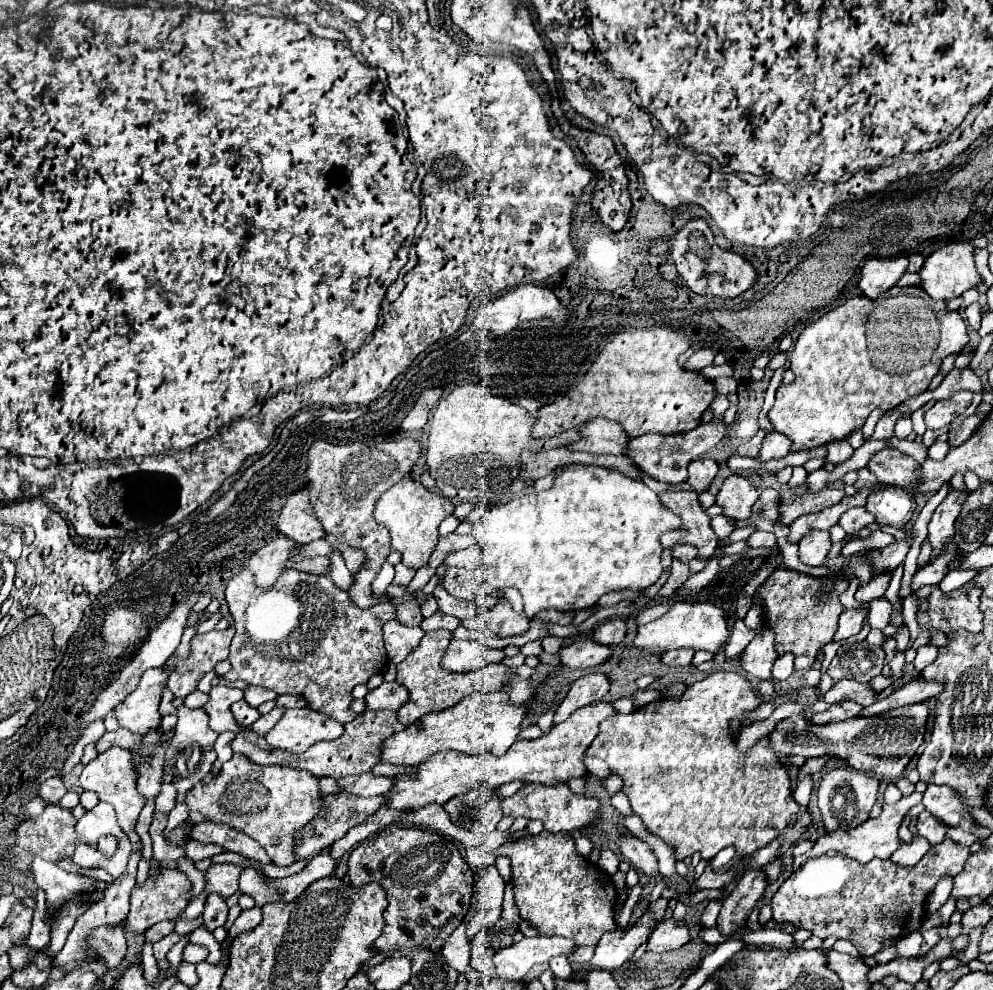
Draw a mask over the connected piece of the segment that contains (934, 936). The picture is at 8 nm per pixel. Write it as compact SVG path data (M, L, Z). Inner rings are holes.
M932 928L932 930L926 930L926 932L922 932L922 936L924 936L924 942L922 942L922 946L920 946L920 952L916 954L916 958L918 956L924 956L932 946L936 946L938 942L940 942L940 936L938 936L938 928Z

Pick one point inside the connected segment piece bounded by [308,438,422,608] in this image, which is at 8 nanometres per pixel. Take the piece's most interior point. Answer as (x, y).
(343, 484)

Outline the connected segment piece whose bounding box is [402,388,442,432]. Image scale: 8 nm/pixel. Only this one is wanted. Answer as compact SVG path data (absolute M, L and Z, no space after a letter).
M428 388L422 392L422 396L418 398L418 402L414 404L414 408L408 412L408 416L402 422L402 430L406 432L414 432L414 430L422 430L428 422L428 414L432 410L432 406L438 402L442 390L440 388Z

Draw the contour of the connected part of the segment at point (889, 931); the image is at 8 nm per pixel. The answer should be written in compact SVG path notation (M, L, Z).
M948 838L942 844L932 846L914 868L902 868L892 860L858 864L842 854L826 852L804 862L778 888L772 898L774 920L806 928L814 936L834 934L850 940L866 956L874 956L880 952L884 940L896 940L920 928L928 894L942 876L956 876L962 872L968 856L970 852L966 846L954 844Z

